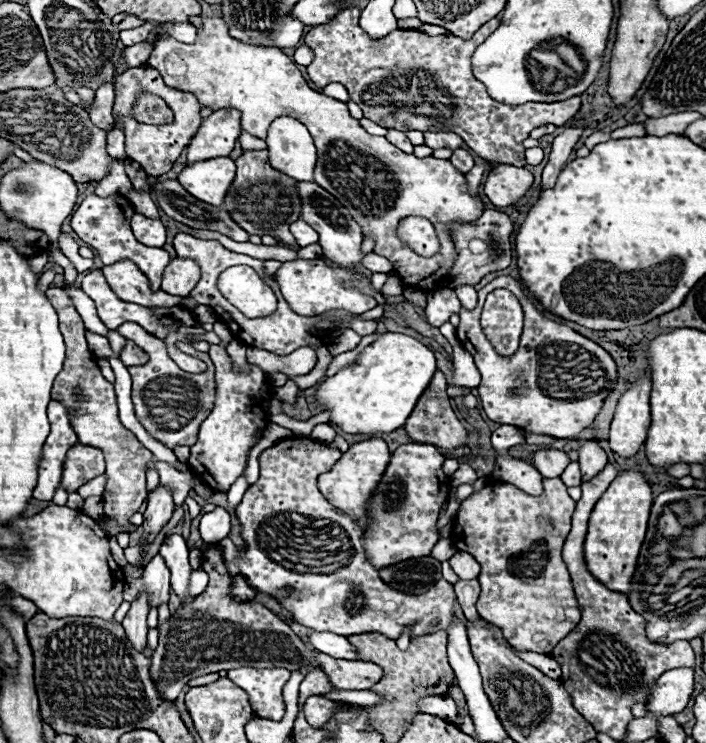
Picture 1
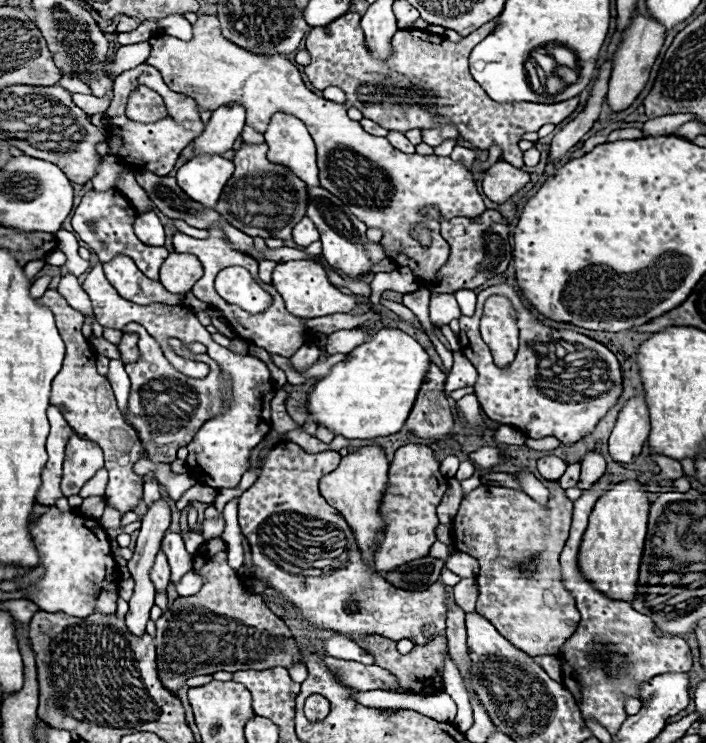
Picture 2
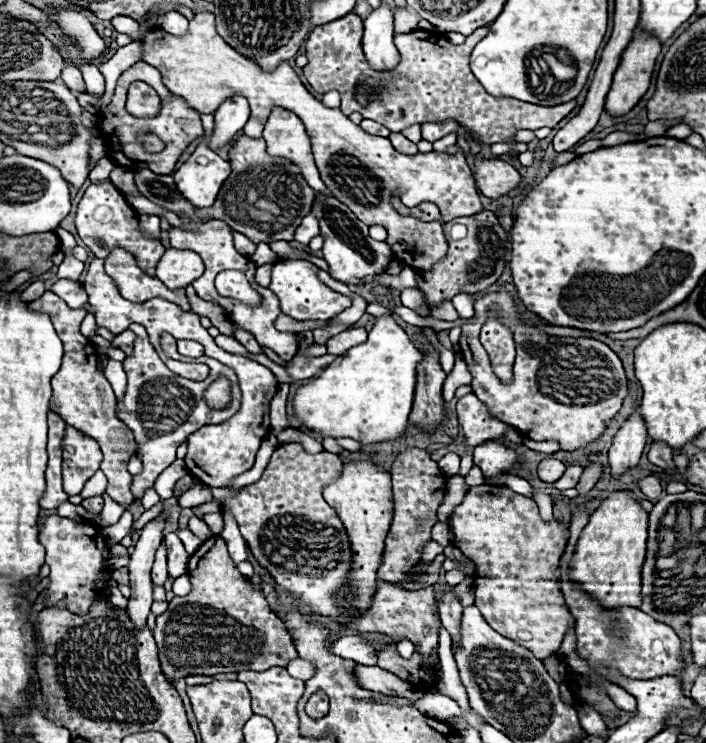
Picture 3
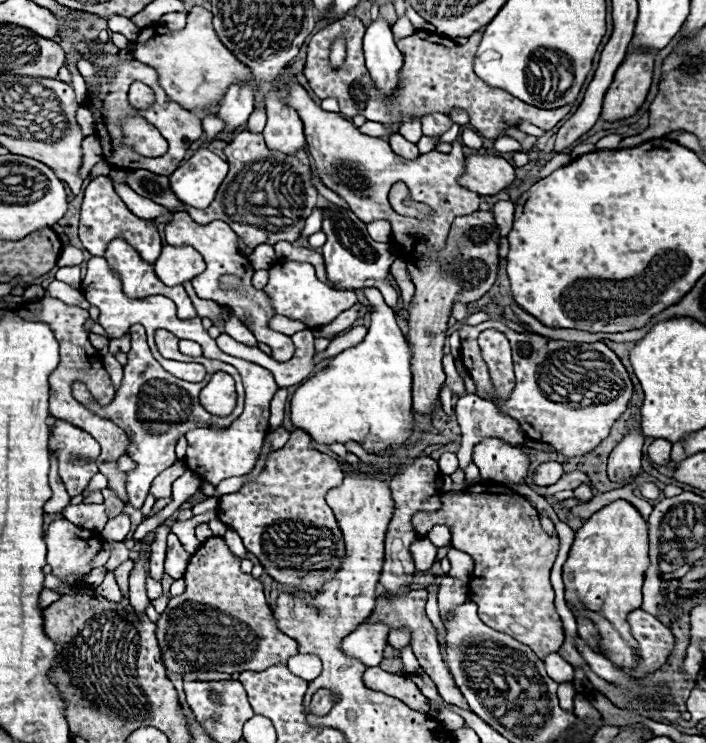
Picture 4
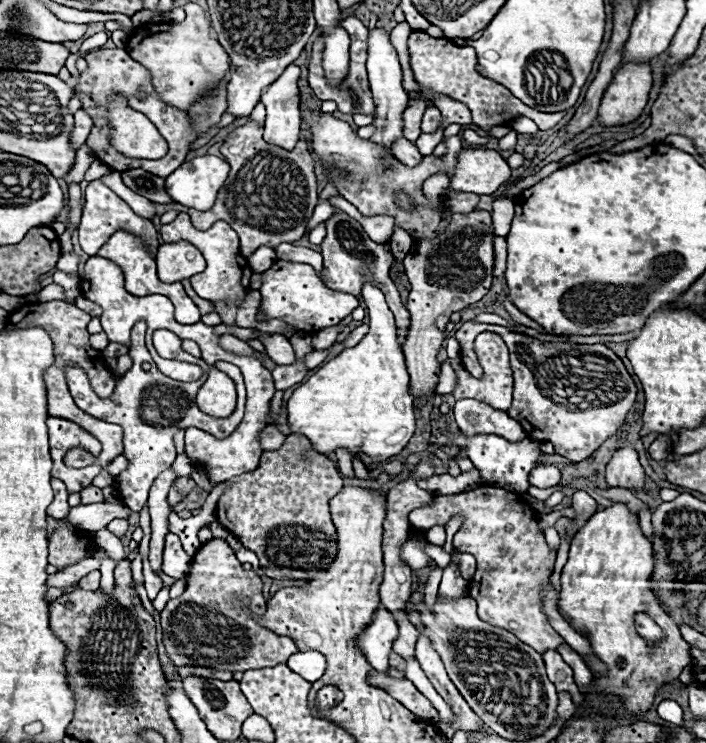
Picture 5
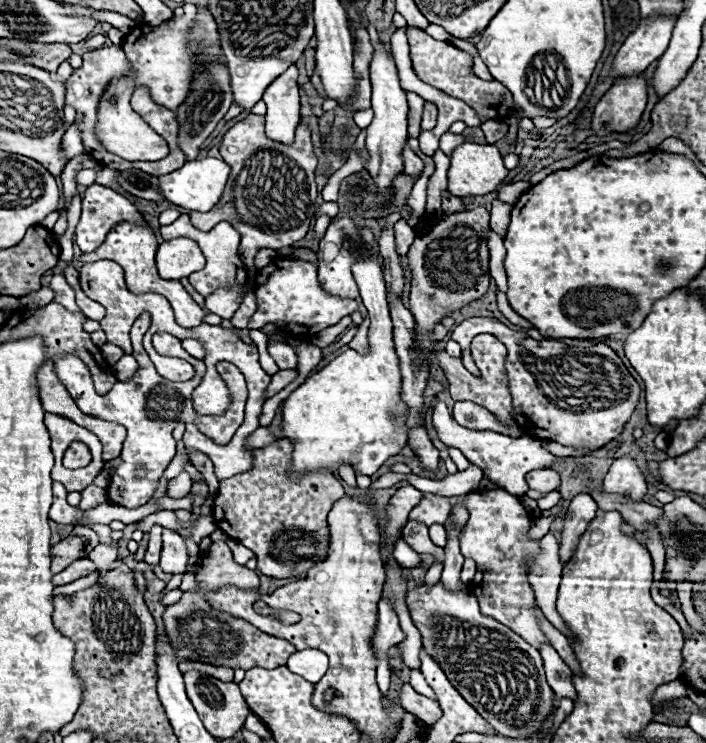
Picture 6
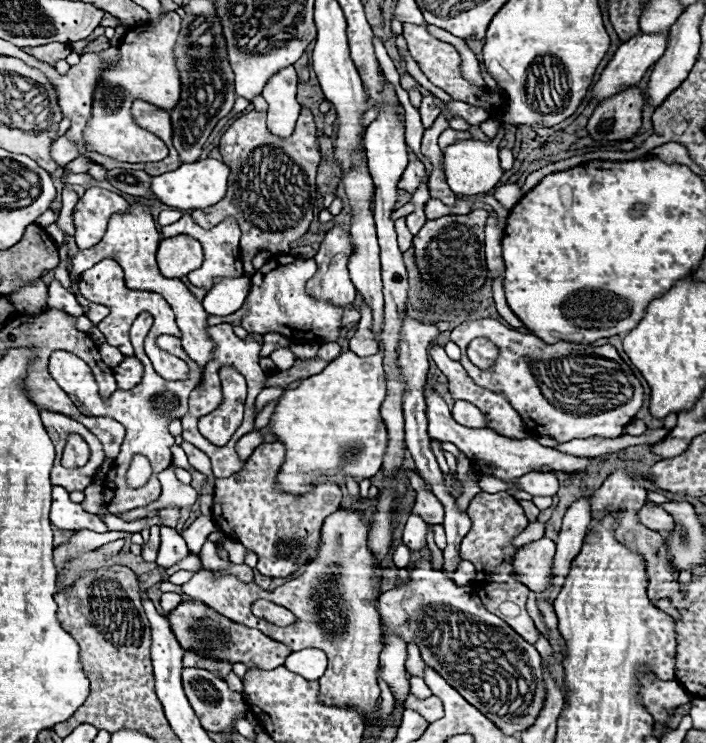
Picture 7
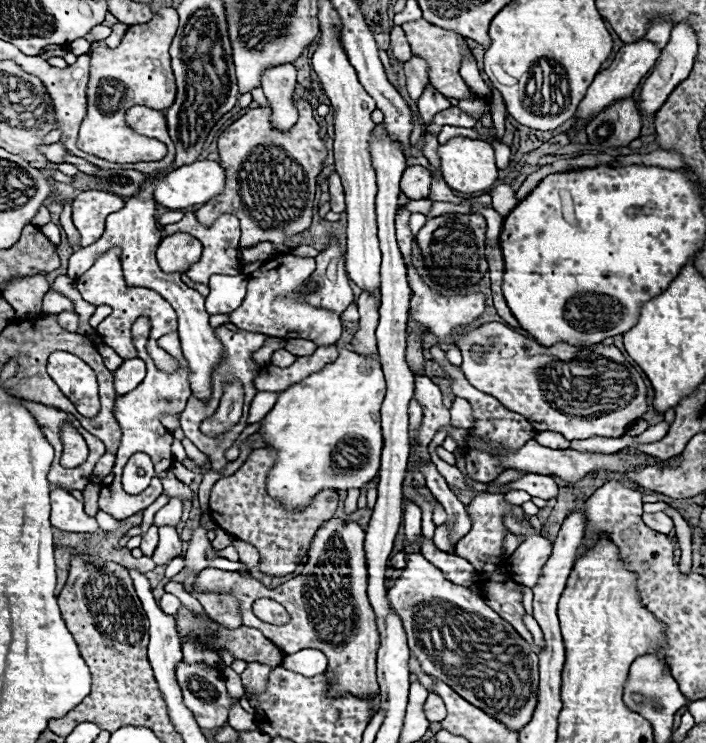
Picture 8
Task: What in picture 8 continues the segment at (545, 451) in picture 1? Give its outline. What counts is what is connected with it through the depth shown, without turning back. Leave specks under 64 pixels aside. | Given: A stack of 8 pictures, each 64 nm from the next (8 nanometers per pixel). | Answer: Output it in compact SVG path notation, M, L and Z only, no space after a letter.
M524 474L522 478L502 484L502 486L494 486L492 482L488 484L488 492L510 492L510 490L524 490L530 496L550 500L550 498L556 498L558 484L554 482L552 476L546 476L546 474Z

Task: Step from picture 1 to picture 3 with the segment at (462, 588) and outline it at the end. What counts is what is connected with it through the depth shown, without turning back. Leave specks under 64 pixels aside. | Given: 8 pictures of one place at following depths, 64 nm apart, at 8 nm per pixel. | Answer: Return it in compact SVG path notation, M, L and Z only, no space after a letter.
M466 576L466 580L462 580L460 584L454 586L456 596L458 596L458 600L460 600L460 604L462 604L464 608L468 608L468 606L474 604L474 586L472 586L472 582L474 582L474 580L472 580L470 576Z

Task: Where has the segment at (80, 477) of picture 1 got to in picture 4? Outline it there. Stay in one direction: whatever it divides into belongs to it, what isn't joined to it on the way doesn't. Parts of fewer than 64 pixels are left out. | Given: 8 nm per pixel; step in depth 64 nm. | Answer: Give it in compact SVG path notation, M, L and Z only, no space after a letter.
M56 420L50 446L58 456L60 478L64 480L68 494L70 496L82 494L90 478L98 472L96 466L96 458L100 456L98 442L80 428L64 420Z

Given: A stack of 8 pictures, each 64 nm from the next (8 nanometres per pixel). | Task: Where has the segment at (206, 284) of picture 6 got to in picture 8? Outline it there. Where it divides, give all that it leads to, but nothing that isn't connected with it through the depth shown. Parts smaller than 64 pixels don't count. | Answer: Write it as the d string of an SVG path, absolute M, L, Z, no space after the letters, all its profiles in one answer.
M186 212L184 218L176 224L168 224L164 226L164 234L176 234L176 232L186 232L192 234L194 238L198 238L204 246L202 258L198 264L194 264L186 274L190 276L190 280L198 282L198 284L206 284L212 274L240 274L242 272L242 264L238 262L238 240L240 240L240 224L238 218L232 214L222 214L210 228L202 226L196 218L194 212Z

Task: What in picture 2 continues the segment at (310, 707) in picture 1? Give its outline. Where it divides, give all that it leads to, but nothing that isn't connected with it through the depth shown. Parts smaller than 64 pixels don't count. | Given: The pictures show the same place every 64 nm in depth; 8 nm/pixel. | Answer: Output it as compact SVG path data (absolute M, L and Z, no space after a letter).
M310 696L306 700L306 706L304 706L304 712L306 712L306 718L310 718L310 722L320 722L322 718L326 718L330 712L330 702L324 698L324 696Z

